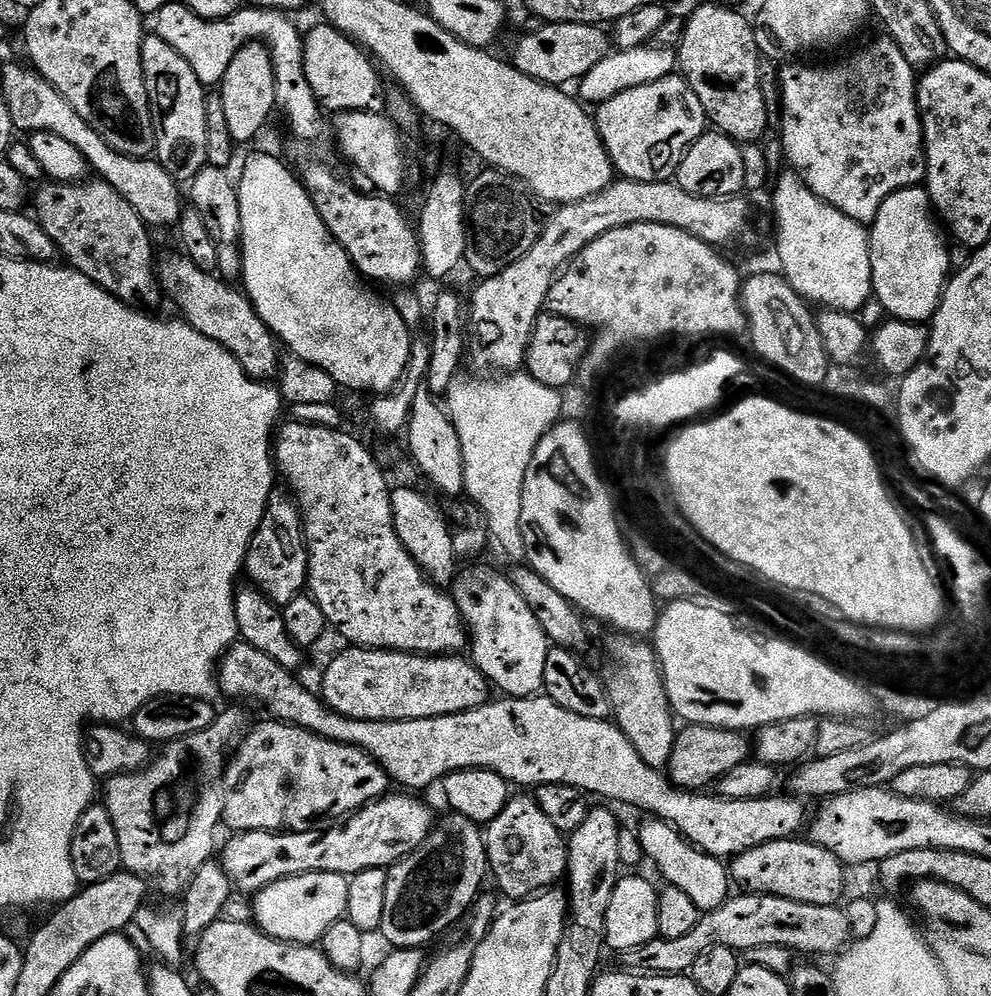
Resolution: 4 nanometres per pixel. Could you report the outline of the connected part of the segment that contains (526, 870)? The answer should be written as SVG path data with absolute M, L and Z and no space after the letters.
M524 794L528 796L513 795L506 802L506 806L502 810L502 814L498 814L498 818L494 818L486 826L486 843L488 845L488 867L490 869L491 879L496 879L496 884L500 887L499 895L501 897L509 896L509 901L519 902L528 899L530 896L537 895L553 886L559 885L565 879L568 870L568 841L565 833L558 830L558 826L554 826L554 822L550 822L550 818L546 818L546 814L542 814L542 810L538 806L535 795Z

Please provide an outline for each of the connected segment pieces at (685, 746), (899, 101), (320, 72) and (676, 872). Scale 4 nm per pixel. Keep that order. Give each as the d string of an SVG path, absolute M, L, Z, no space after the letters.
M690 724L676 733L674 750L666 769L669 780L685 790L704 790L720 780L734 766L742 766L750 758L750 740L743 731L731 728L711 728L705 724Z
M881 35L881 40L872 40L861 52L840 60L837 64L828 64L825 68L815 68L812 64L804 62L788 62L783 65L780 72L780 108L784 117L780 120L780 144L784 147L784 156L788 159L787 167L800 176L800 180L818 198L822 198L830 206L842 210L846 218L854 218L854 222L870 226L876 221L876 215L882 203L890 194L900 188L915 188L925 183L924 175L924 131L920 121L920 111L916 101L916 86L918 72L906 62L902 50L898 50L898 42L894 42L888 35Z
M327 22L319 23L309 32L305 31L303 38L306 82L310 82L310 90L314 90L314 98L321 109L328 114L379 109L385 103L386 88L380 85L381 73L373 57L345 32L340 32Z
M648 818L640 828L640 848L656 863L656 868L665 876L671 887L683 890L701 914L718 910L730 895L730 868L721 857L711 856L689 844L671 824L664 820Z

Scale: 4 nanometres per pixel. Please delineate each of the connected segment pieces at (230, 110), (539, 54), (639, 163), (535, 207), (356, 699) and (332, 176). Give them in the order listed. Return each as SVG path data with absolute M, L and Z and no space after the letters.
M249 40L230 58L230 66L226 66L226 74L218 85L218 95L222 98L222 110L226 110L226 123L230 126L230 134L235 138L237 145L244 146L247 140L252 140L268 124L276 106L276 71L272 65L272 55L267 43L259 40Z
M545 23L544 28L524 36L516 44L516 49L510 55L510 63L522 74L544 84L553 86L568 86L568 83L578 82L590 69L598 66L602 58L610 51L610 36L603 27L594 24L554 24Z
M679 74L626 90L595 113L596 128L612 159L613 169L625 180L671 181L688 147L706 130L706 117L698 94Z
M499 170L483 171L478 173L472 181L469 179L465 187L465 254L463 263L466 268L468 264L470 271L477 272L477 277L487 278L506 270L506 266L518 262L518 258L522 258L522 254L526 254L530 250L530 246L534 246L534 242L538 242L546 223L546 216L545 213L540 213L541 201L516 176Z
M355 646L345 647L345 652L340 652L328 664L328 669L324 672L324 692L322 699L329 708L333 708L338 714L346 718L358 718L359 720L417 720L418 718L438 718L446 714L458 714L471 708L477 708L489 703L490 685L481 672L476 669L476 665L471 659L460 654L445 654L443 656L421 656L415 652L390 652L386 648L357 648Z
M308 164L304 169L299 169L298 175L322 222L326 222L330 234L346 250L352 265L359 270L365 281L375 282L377 285L408 286L416 275L421 275L417 229L411 219L408 221L404 217L404 212L396 205L395 199L383 194L367 196L366 193L359 192L350 181L340 180L339 174L328 164Z

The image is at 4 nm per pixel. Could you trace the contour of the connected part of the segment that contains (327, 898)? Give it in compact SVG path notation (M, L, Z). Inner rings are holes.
M311 872L279 880L255 893L251 919L260 931L273 936L275 940L319 945L326 930L345 919L348 911L348 882L349 877L325 872Z

